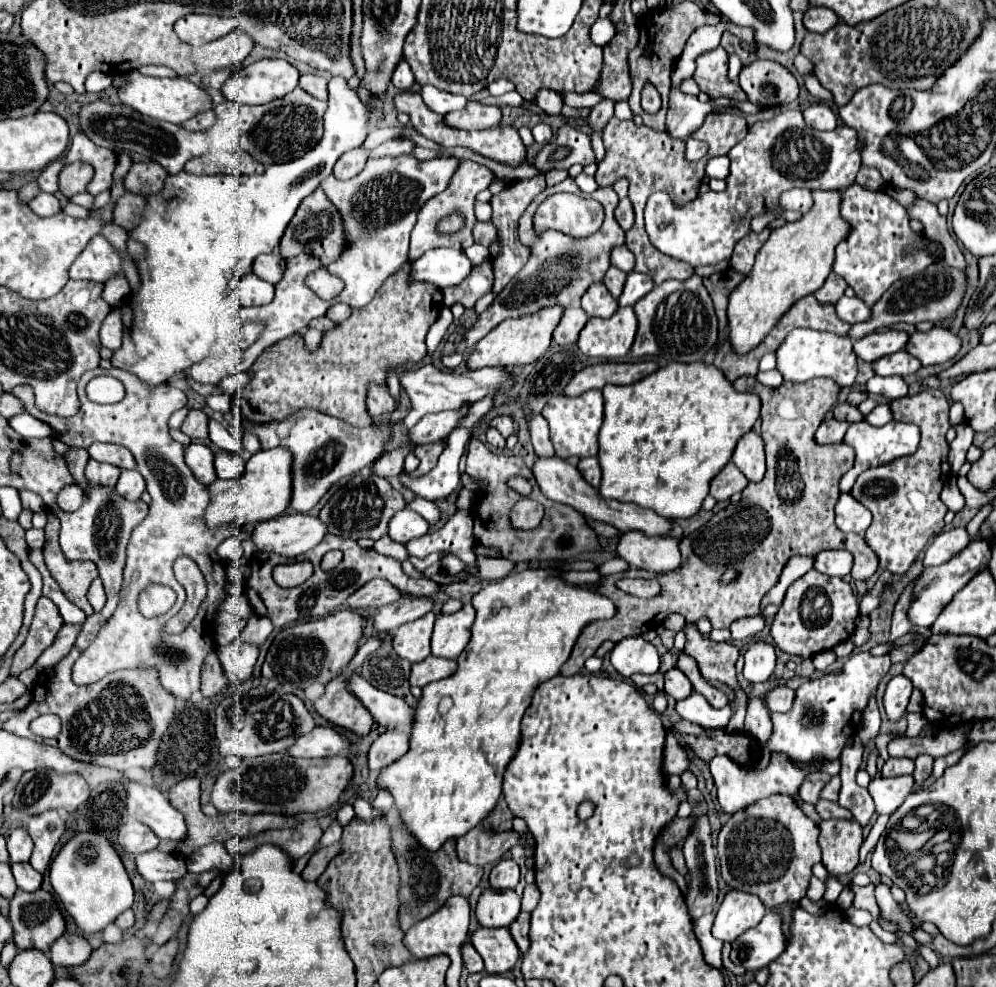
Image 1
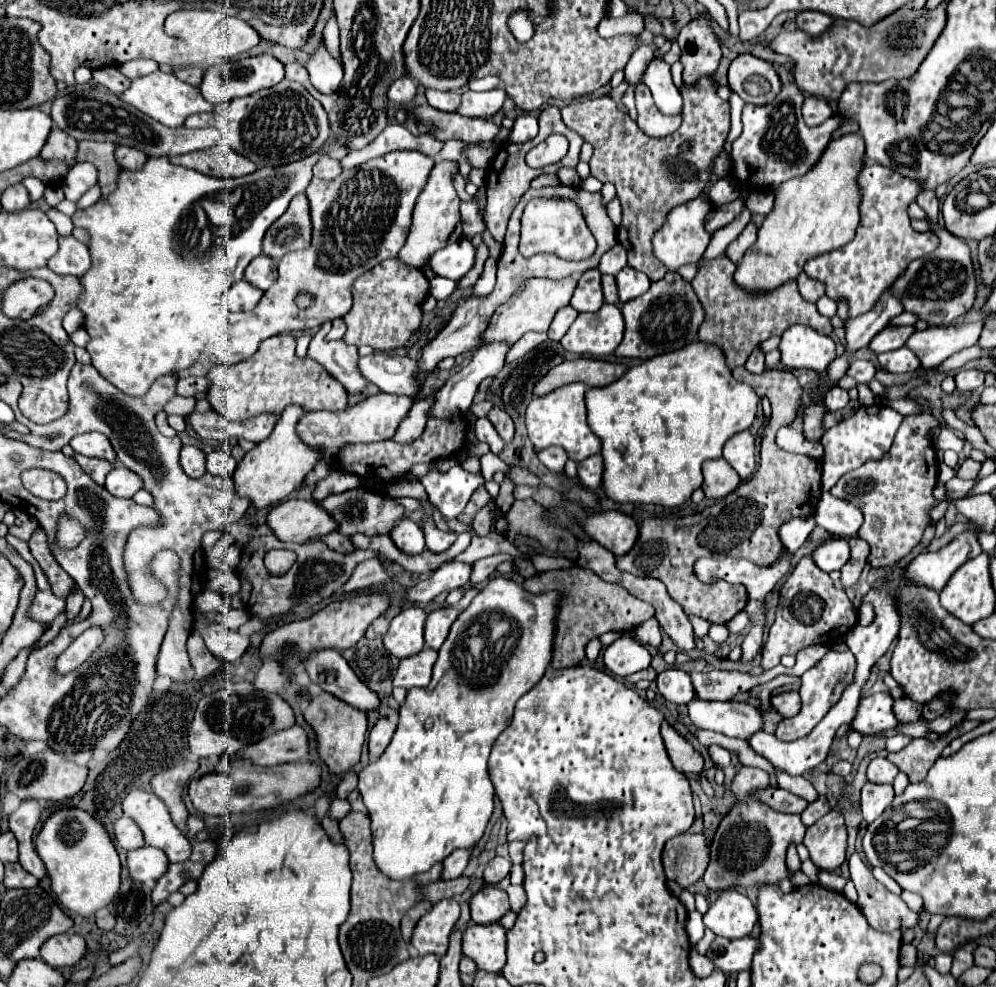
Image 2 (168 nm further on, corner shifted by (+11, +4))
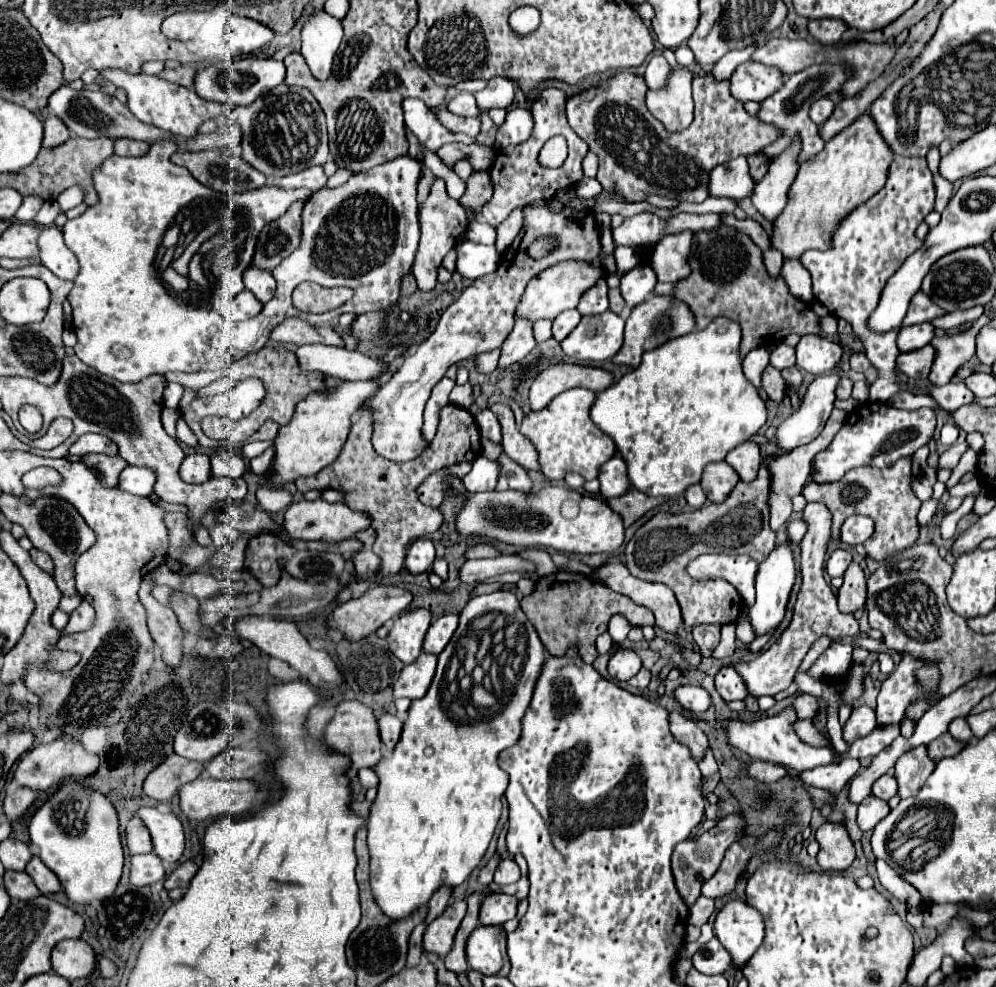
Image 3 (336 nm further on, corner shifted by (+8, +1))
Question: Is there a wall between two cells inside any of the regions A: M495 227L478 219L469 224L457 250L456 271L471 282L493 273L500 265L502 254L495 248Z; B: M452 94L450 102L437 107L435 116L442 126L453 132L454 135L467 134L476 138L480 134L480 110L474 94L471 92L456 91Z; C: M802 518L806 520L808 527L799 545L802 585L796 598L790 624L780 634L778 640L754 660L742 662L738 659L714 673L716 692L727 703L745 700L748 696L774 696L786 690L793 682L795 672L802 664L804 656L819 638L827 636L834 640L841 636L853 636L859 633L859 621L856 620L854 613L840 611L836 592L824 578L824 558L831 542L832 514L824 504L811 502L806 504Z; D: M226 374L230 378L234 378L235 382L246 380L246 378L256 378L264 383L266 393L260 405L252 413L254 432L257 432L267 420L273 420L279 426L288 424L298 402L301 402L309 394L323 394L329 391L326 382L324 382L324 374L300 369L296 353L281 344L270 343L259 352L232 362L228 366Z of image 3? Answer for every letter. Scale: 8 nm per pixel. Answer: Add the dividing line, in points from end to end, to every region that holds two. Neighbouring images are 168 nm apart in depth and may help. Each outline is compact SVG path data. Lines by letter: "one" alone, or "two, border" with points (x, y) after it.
A: two, border (465, 238), (476, 243), (494, 245)
B: two, border (443, 106), (459, 115), (478, 117)
C: two, border (734, 663), (734, 667), (745, 683), (749, 695)
D: one

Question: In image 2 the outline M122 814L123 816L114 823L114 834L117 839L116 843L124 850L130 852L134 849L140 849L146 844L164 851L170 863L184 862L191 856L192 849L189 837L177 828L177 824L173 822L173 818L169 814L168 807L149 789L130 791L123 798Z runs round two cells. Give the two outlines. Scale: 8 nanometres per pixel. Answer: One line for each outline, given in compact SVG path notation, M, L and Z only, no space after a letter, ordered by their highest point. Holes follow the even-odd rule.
M136 789L130 791L128 795L123 798L122 814L133 819L141 832L143 833L145 844L151 847L156 847L169 858L170 863L180 863L189 859L191 856L191 843L188 836L177 828L177 824L173 822L173 818L169 814L168 807L161 799L157 798L155 793L151 793L149 789Z
M123 815L114 823L114 828L115 838L117 839L116 843L124 850L130 852L145 846L145 839L141 828L130 817Z

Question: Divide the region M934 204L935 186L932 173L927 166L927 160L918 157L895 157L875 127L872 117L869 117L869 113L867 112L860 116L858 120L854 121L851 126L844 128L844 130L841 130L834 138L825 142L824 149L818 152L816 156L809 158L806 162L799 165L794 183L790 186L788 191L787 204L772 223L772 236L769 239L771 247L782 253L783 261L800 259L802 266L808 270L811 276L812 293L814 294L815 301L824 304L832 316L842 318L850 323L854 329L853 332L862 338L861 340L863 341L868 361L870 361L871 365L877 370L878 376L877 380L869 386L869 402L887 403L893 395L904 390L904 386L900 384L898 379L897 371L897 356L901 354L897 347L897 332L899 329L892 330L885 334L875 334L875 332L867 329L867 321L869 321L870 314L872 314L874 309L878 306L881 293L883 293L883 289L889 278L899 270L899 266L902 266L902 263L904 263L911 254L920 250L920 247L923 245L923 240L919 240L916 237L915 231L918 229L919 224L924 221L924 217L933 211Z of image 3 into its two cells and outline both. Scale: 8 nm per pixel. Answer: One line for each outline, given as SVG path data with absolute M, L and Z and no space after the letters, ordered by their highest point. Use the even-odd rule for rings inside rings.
M868 112L864 113L851 126L825 142L824 149L816 156L799 165L794 183L788 191L787 204L773 220L769 239L771 247L782 253L783 261L799 260L807 250L829 250L835 230L838 230L843 219L883 188L893 157L892 150L882 139L872 117L869 117Z
M893 157L890 167L888 167L887 180L883 188L878 191L862 206L851 211L851 214L843 219L838 230L835 230L833 243L829 250L807 250L802 254L800 262L811 276L812 293L814 299L828 308L832 316L842 318L852 325L854 333L861 337L868 361L877 370L877 380L869 386L869 402L887 403L896 393L904 390L900 384L897 371L897 356L901 354L897 347L897 332L899 329L892 330L885 334L867 329L869 316L878 306L881 293L885 284L896 271L902 266L905 260L920 250L923 240L916 237L915 231L924 217L932 212L935 204L935 186L932 173L927 166L927 160L918 157Z

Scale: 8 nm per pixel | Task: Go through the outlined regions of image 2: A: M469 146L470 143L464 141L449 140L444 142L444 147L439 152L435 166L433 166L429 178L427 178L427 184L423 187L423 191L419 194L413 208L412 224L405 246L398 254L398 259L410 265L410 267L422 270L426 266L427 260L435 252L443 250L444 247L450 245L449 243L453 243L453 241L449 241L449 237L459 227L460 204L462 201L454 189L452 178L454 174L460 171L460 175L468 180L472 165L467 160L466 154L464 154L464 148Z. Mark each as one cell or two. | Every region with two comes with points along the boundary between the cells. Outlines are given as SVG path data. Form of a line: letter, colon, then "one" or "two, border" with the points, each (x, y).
A: two, border (437, 159), (452, 160), (459, 170)

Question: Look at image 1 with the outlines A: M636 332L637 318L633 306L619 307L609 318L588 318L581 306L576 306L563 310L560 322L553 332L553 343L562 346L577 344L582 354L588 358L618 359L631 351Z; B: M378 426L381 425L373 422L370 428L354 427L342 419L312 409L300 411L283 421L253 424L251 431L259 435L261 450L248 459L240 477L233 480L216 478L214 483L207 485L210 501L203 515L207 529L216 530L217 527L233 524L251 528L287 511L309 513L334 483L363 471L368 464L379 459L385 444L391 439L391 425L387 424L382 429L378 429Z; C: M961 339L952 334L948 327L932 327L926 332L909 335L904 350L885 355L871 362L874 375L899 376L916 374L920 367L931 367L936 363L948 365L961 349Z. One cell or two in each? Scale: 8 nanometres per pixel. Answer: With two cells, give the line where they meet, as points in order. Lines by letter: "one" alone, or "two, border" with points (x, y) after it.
A: two, border (588, 318), (579, 331), (577, 343)
B: two, border (261, 450), (280, 446), (285, 448), (290, 454), (290, 498), (288, 510)
C: two, border (904, 350), (909, 352), (923, 365)

